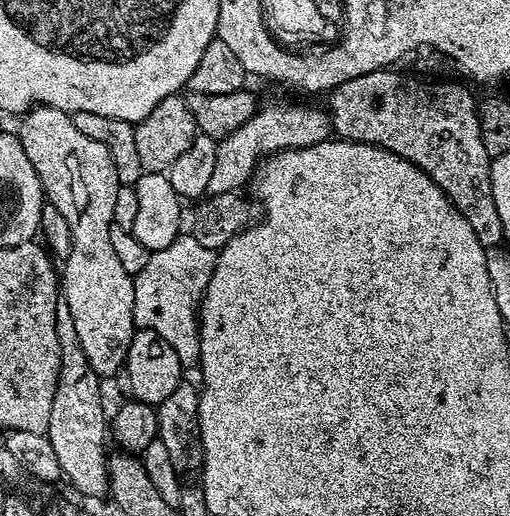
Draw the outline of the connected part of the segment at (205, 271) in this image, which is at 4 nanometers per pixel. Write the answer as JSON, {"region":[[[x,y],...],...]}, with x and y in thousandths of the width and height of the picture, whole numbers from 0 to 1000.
{"region":[[[355,450],[333,477],[296,490],[282,523],[261,537],[263,609],[273,638],[298,638],[339,672],[359,715],[382,715],[394,694],[388,597],[429,490],[396,477],[373,450]]]}

